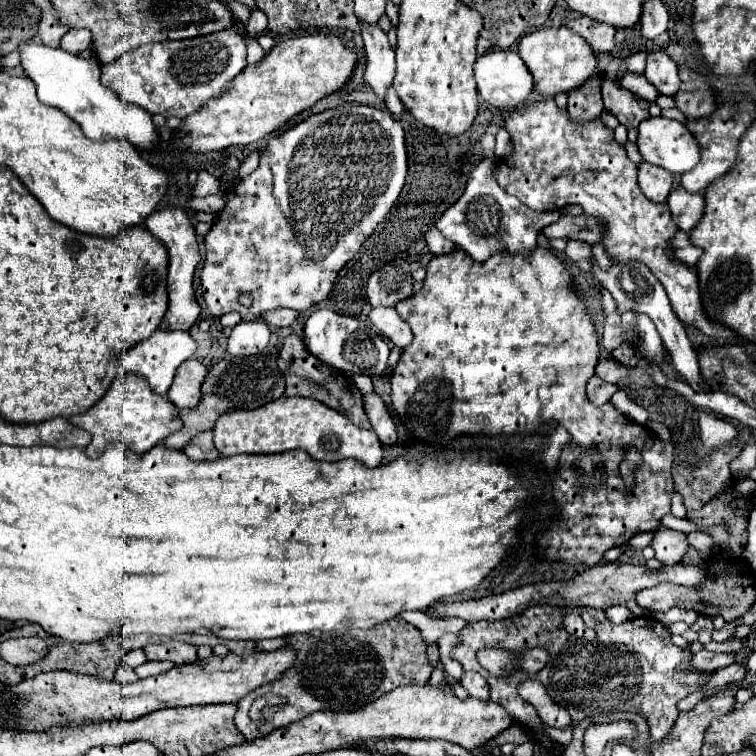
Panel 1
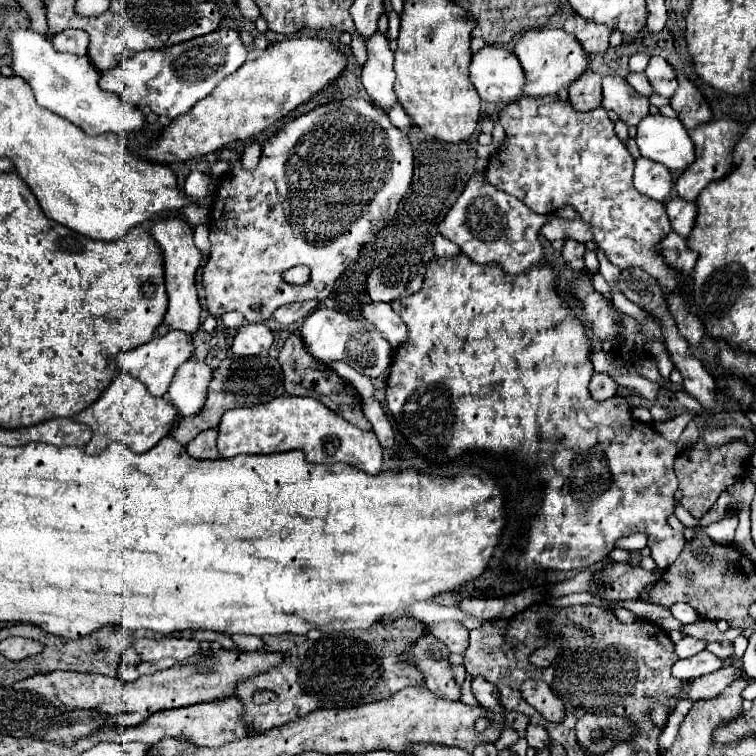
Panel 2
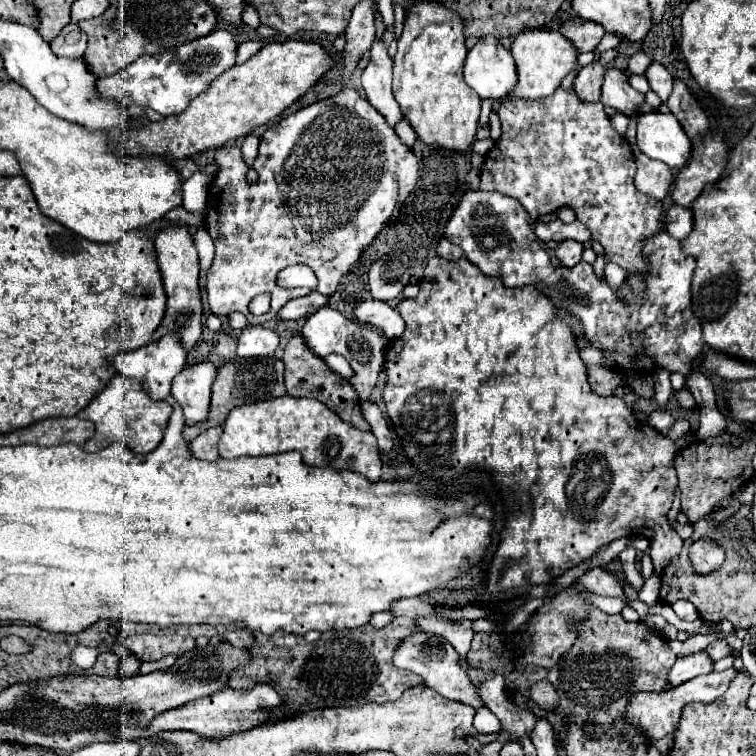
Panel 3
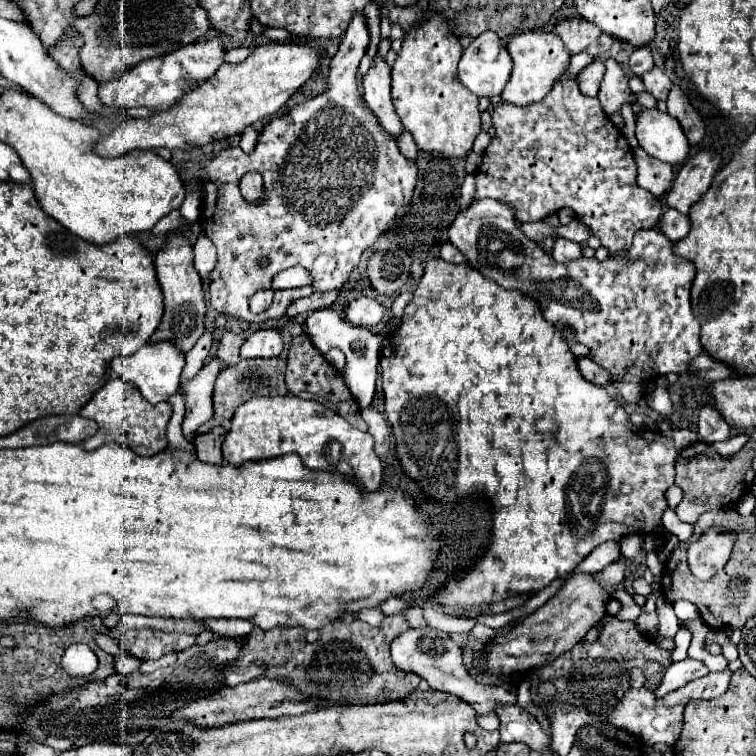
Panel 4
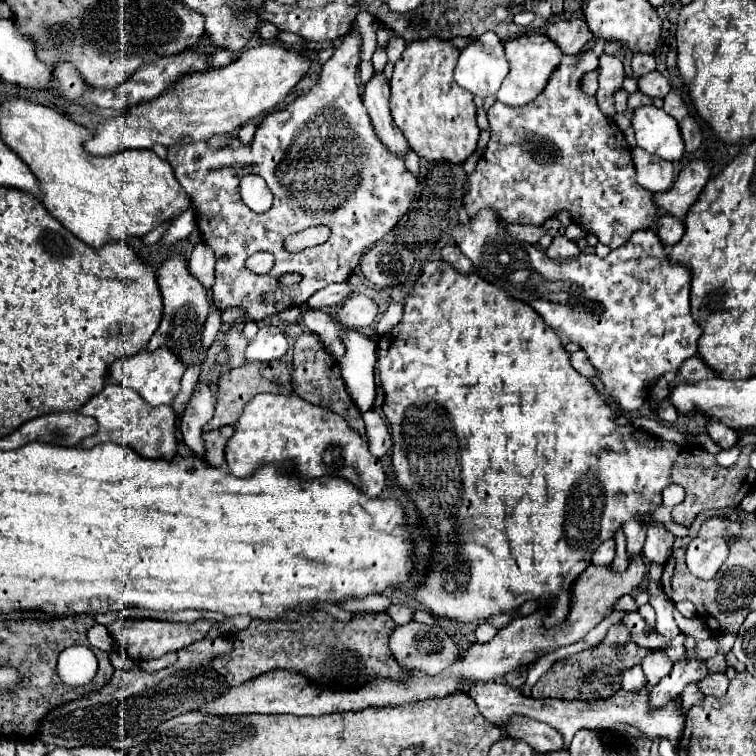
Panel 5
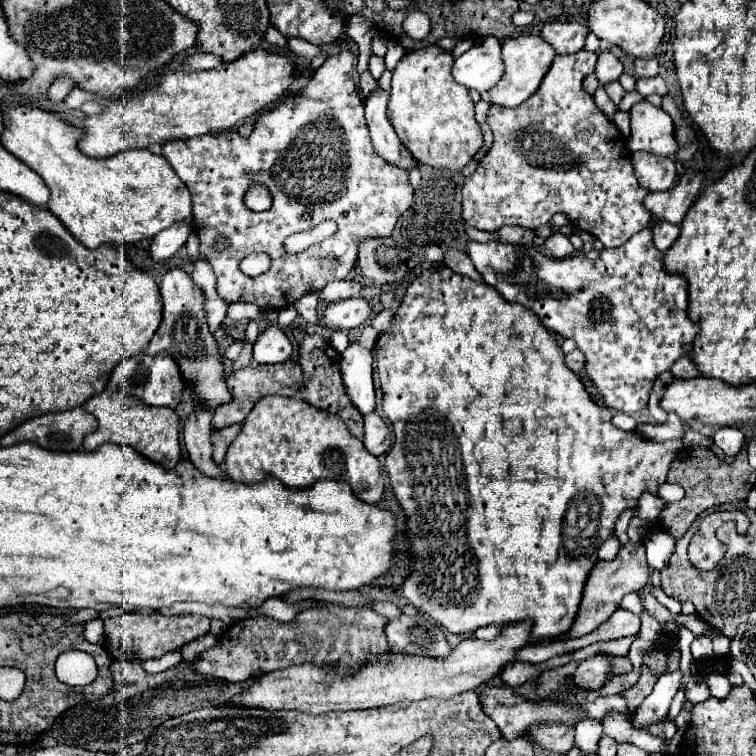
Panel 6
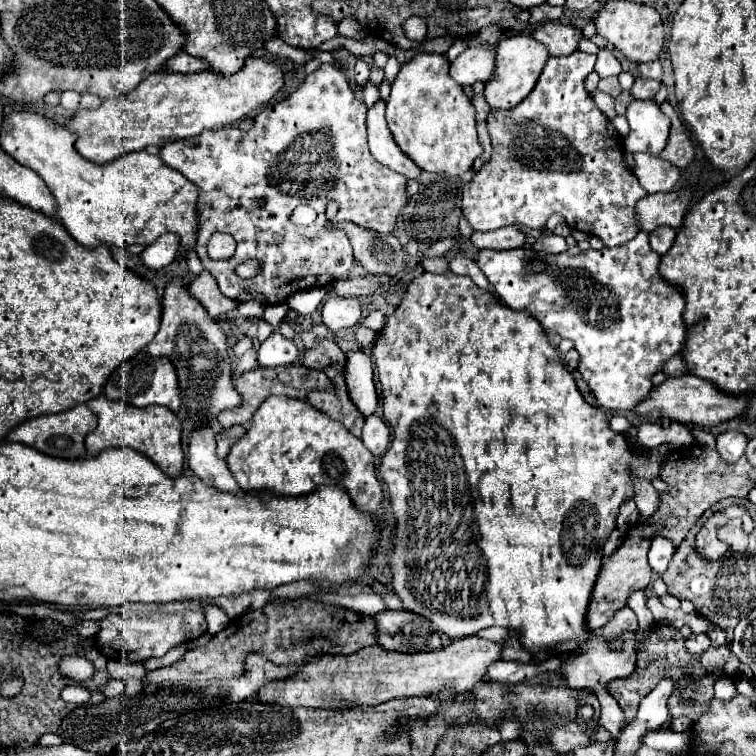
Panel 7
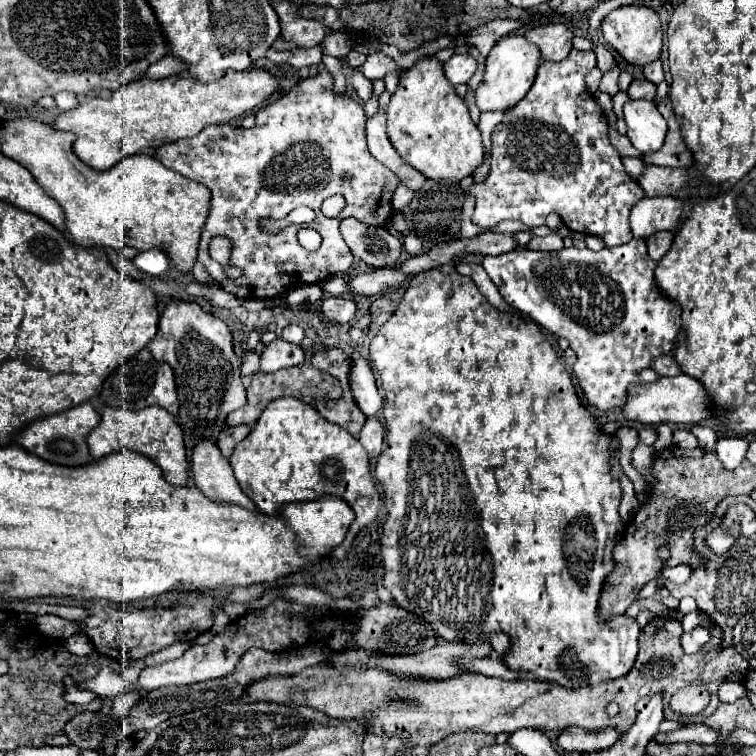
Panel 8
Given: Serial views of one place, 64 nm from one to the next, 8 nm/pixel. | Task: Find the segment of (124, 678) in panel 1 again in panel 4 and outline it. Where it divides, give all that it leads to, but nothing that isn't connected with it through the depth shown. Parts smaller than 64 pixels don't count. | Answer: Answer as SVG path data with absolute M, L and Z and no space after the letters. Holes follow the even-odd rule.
M124 652L122 656L116 658L116 666L118 666L118 674L120 676L130 676L130 674L138 672L140 660L136 660L134 656L128 656L128 652Z

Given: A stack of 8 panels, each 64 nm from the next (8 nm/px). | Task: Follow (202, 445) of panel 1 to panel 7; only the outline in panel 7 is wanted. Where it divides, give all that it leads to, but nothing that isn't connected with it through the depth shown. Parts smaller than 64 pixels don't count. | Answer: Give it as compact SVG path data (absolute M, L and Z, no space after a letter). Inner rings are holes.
M232 426L232 428L228 428L228 430L222 430L222 432L216 436L216 444L218 444L216 454L218 454L220 458L226 458L230 446L232 446L240 436L244 436L244 432L246 432L246 430L244 430L242 426Z

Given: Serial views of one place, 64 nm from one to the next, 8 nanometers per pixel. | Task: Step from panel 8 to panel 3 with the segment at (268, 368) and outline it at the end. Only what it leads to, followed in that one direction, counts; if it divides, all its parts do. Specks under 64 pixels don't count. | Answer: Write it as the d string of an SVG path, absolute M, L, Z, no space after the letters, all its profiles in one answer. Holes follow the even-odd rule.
M248 326L242 330L238 338L236 354L240 358L254 358L254 356L272 356L278 348L278 336L264 328L264 326Z

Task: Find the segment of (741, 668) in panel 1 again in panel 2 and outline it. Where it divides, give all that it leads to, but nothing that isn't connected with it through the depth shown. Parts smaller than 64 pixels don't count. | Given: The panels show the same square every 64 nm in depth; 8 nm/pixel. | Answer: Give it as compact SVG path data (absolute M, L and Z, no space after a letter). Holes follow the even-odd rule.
M736 666L720 668L708 676L700 676L686 686L686 694L682 694L680 700L694 700L694 702L710 700L718 696L726 686L730 686L740 676L742 676L742 670Z

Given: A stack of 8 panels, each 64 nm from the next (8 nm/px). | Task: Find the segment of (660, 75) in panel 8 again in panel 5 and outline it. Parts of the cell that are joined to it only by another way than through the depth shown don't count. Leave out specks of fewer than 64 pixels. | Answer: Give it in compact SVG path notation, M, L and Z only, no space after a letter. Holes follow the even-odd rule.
M638 52L632 56L632 72L636 78L640 78L652 70L656 70L656 62L654 62L652 54L640 54Z

